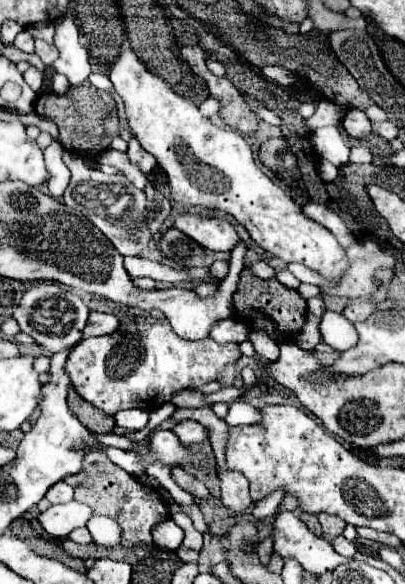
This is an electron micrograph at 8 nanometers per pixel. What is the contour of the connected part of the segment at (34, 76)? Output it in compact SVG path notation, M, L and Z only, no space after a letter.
M30 67L30 69L24 73L24 79L26 79L26 83L38 93L40 87L42 87L42 81L44 81L44 73L38 71L36 67Z

